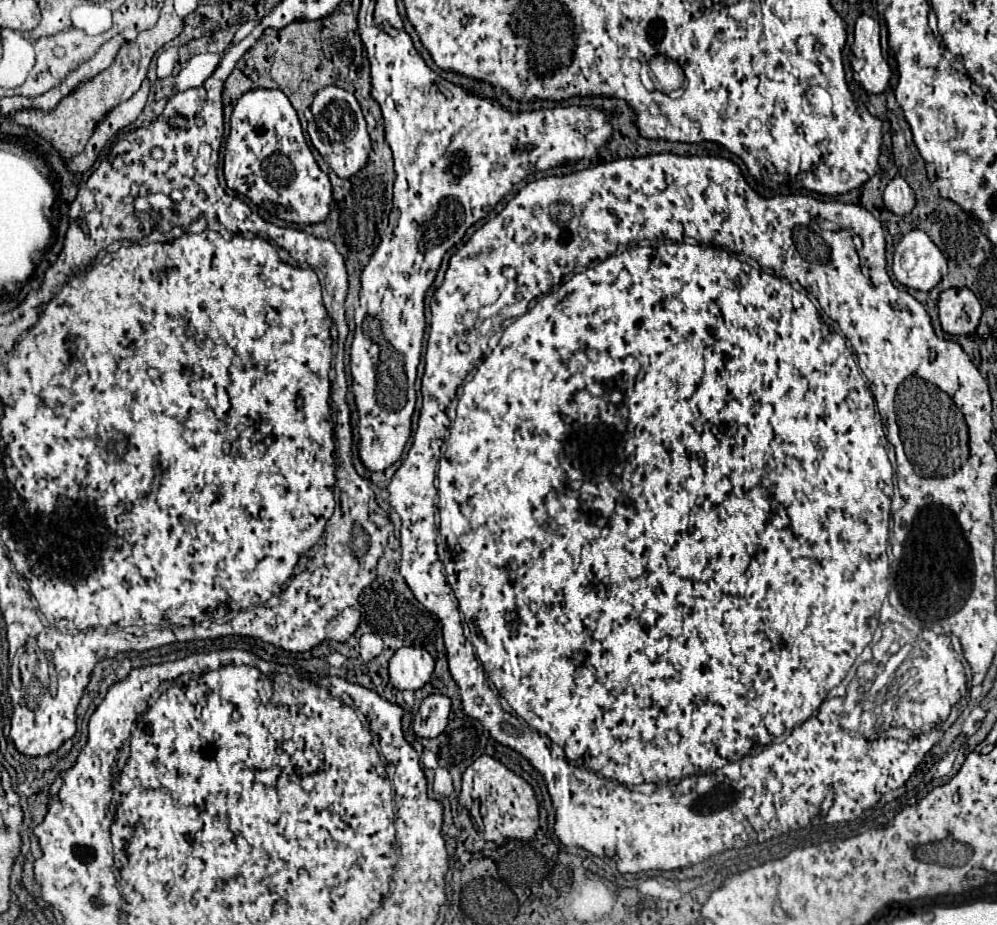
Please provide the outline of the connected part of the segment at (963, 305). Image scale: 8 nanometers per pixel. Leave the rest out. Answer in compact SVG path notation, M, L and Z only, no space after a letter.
M951 288L941 292L939 322L943 332L951 336L975 334L981 318L981 304L967 288Z

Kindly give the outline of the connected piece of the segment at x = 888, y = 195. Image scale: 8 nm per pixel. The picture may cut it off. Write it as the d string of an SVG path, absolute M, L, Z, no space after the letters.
M895 176L887 184L883 200L885 200L887 210L891 210L897 216L909 214L913 210L913 206L915 206L915 194L913 194L911 186L901 176Z

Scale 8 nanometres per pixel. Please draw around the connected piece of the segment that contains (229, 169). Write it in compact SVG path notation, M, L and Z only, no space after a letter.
M249 90L231 114L231 132L225 144L225 182L245 194L269 214L295 224L319 224L329 218L331 182L315 162L295 108L281 90Z

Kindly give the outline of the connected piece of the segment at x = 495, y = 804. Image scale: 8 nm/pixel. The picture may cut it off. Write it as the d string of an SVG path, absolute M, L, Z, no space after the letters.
M491 756L477 758L463 772L463 794L477 796L481 802L481 818L483 818L483 836L489 842L501 844L503 840L531 840L539 828L539 802L531 784L527 784L521 776L513 774L499 760Z

